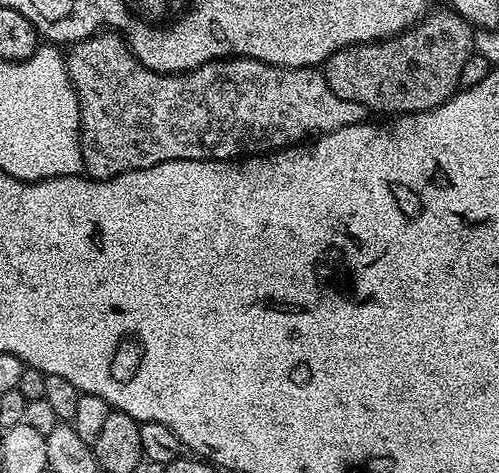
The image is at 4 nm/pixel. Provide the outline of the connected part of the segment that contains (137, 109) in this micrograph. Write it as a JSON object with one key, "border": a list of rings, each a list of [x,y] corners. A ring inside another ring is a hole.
{"border":[[[111,31],[75,42],[67,50],[66,60],[80,108],[83,172],[98,181],[167,161],[230,161],[245,155],[267,155],[322,133],[361,125],[370,117],[370,110],[362,103],[338,99],[316,67],[295,69],[262,63],[253,57],[225,57],[184,73],[155,73],[132,54],[123,37]]]}

